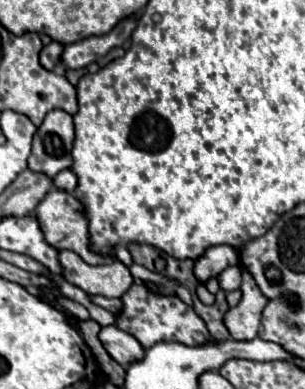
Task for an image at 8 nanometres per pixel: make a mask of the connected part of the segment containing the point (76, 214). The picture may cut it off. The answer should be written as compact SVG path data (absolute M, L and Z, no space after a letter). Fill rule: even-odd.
M51 189L41 201L39 205L33 209L31 213L41 229L43 229L43 237L45 237L45 243L49 243L51 247L55 249L69 249L69 251L75 251L87 265L101 265L101 263L113 263L115 259L113 257L103 257L103 255L97 255L89 249L89 233L87 233L87 219L85 219L85 213L81 211L81 203L71 195L71 193L65 193L65 191L59 191L59 189Z

